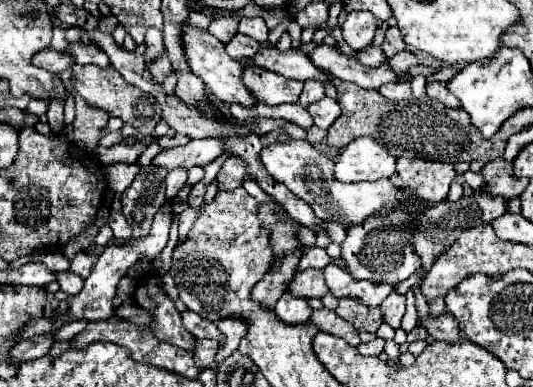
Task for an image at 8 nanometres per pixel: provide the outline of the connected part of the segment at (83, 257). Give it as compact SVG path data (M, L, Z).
M77 252L77 254L71 258L71 268L69 268L69 272L77 274L77 276L81 276L81 278L87 278L89 272L91 272L91 268L93 268L93 264L95 264L95 258L89 258L87 254Z

